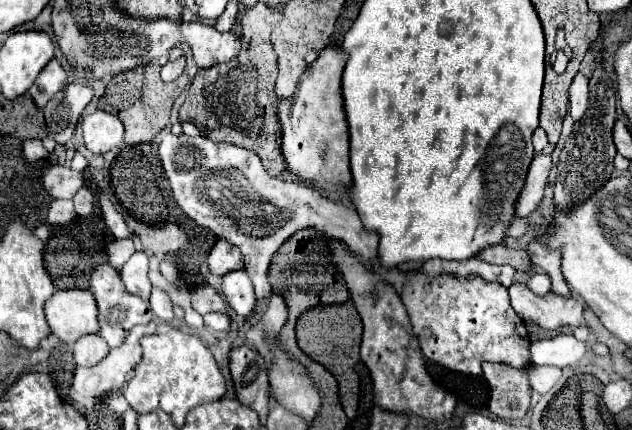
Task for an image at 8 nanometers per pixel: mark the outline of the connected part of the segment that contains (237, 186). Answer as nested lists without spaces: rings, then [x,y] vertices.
[[[163,136],[159,144],[161,164],[181,210],[201,228],[209,228],[245,254],[247,272],[253,280],[257,298],[271,294],[269,266],[279,246],[303,228],[319,228],[331,238],[339,238],[353,252],[371,260],[377,254],[377,234],[367,232],[353,208],[331,202],[313,188],[269,176],[261,158],[247,148],[213,142],[205,136]]]

